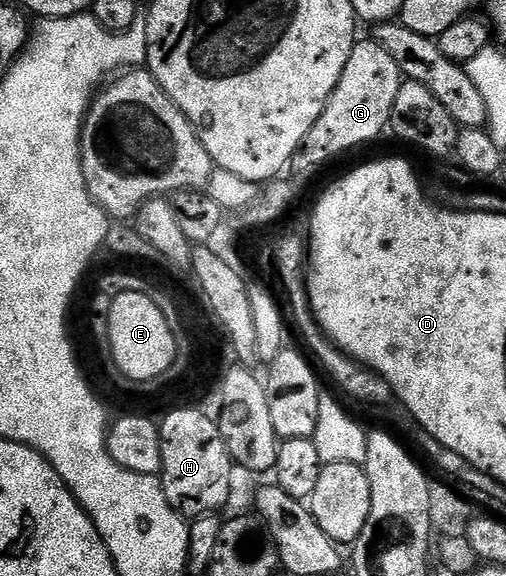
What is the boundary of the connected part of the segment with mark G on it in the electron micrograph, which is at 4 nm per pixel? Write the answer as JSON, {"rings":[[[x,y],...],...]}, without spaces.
{"rings":[[[375,40],[361,41],[354,41],[351,56],[347,56],[347,68],[343,68],[343,76],[339,76],[339,84],[335,84],[319,120],[315,120],[311,132],[307,132],[305,143],[294,154],[291,163],[294,171],[317,170],[324,162],[364,142],[375,141],[390,125],[395,96],[399,96],[403,81],[401,69],[395,60],[391,60],[391,52],[387,52],[387,48]]]}

